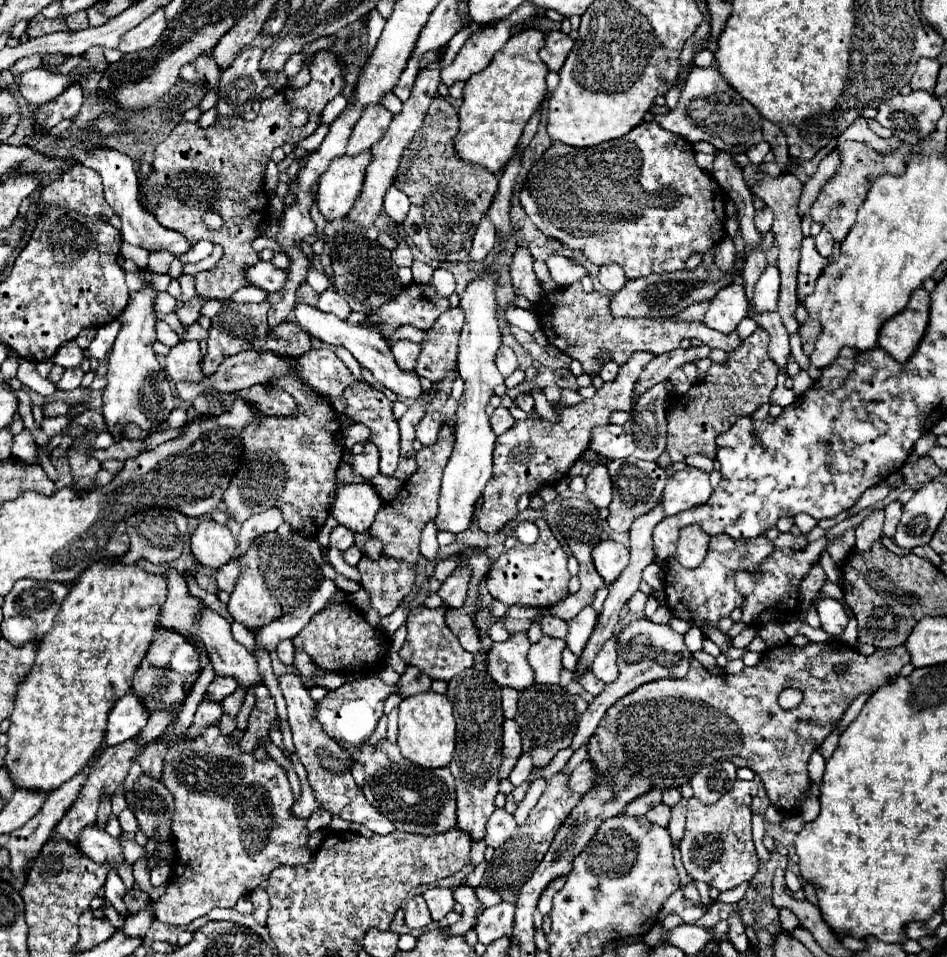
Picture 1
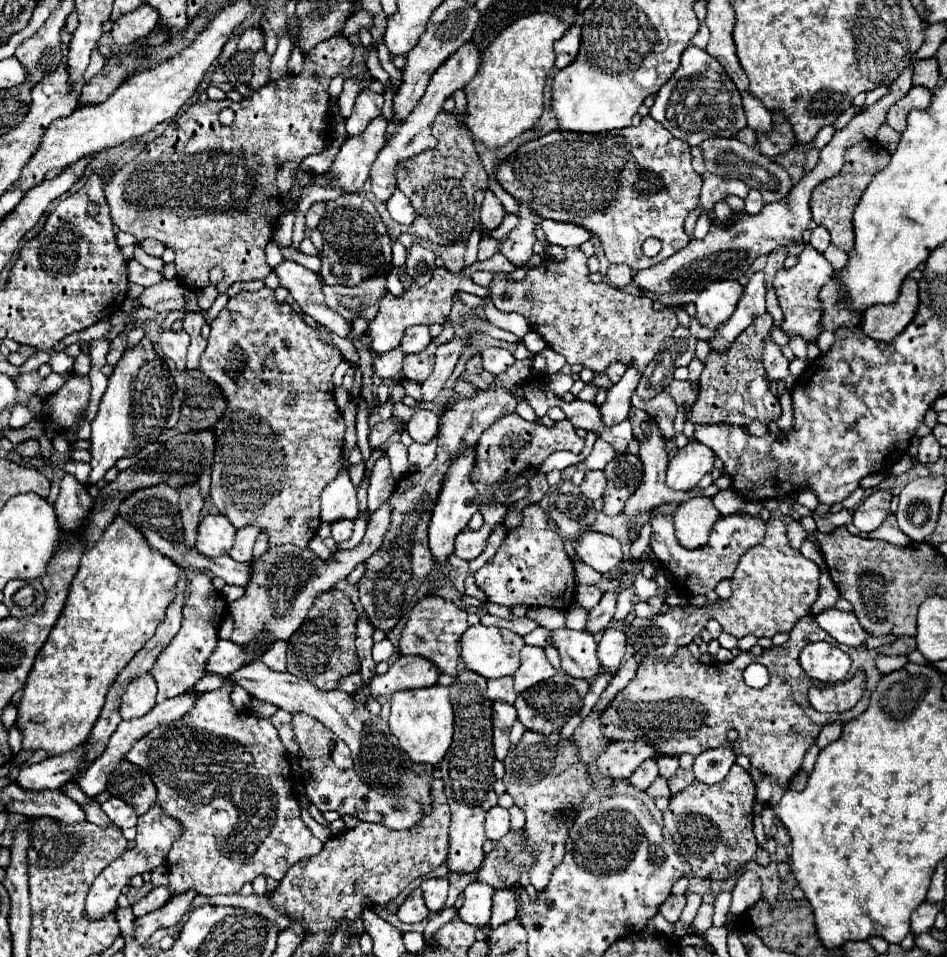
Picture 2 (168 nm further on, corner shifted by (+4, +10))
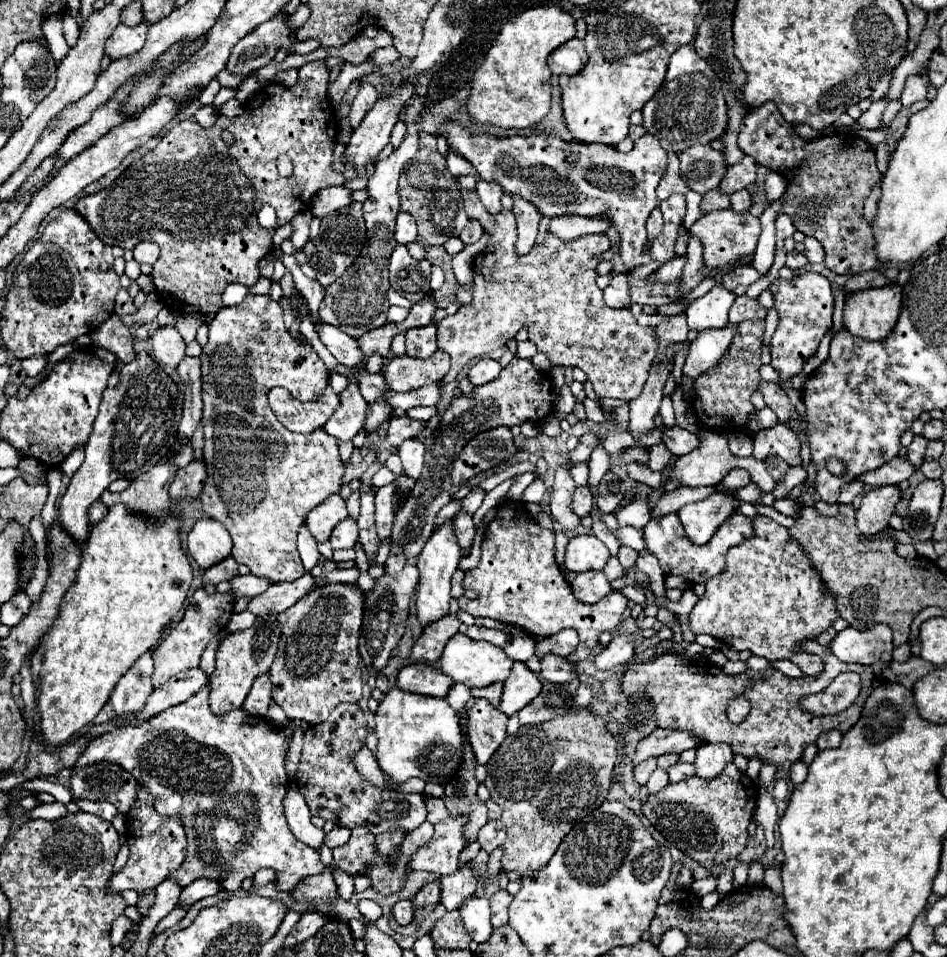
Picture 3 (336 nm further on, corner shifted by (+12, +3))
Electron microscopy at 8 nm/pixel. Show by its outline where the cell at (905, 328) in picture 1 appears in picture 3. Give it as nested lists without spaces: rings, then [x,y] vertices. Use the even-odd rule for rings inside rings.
[[[896,283],[878,289],[864,289],[860,293],[846,293],[844,327],[856,337],[882,341],[894,329],[900,305],[902,287]]]

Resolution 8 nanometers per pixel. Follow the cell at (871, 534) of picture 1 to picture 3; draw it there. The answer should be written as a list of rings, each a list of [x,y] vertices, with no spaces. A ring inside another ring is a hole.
[[[896,485],[876,487],[868,491],[858,509],[858,519],[856,519],[858,529],[868,535],[886,529],[898,501],[900,501],[900,489]]]

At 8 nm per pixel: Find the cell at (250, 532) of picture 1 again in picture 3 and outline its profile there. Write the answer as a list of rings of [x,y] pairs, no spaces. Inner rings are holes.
[[[228,557],[226,561],[222,561],[222,563],[218,563],[218,565],[210,567],[210,569],[206,569],[202,583],[216,587],[218,583],[230,581],[232,577],[236,577],[236,573],[238,573],[238,563],[234,561],[234,557]]]

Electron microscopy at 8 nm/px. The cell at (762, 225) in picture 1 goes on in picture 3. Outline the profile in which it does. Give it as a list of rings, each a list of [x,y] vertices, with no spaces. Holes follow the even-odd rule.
[[[746,189],[744,191],[736,191],[736,193],[730,195],[730,203],[732,203],[734,211],[742,213],[742,211],[746,211],[752,205],[752,197],[750,197],[750,193]]]

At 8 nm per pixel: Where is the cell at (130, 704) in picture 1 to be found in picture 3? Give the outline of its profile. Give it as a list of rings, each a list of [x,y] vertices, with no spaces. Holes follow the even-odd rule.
[[[148,651],[136,659],[136,663],[128,669],[124,677],[120,677],[110,699],[116,715],[130,715],[144,707],[148,695],[154,689],[150,683],[152,671],[154,671],[154,661],[152,653]]]

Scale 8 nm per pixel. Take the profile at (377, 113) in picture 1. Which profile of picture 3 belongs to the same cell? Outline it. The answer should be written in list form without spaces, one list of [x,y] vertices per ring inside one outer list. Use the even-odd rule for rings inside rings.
[[[360,83],[358,95],[354,97],[352,107],[350,107],[350,115],[348,115],[352,129],[356,129],[356,127],[362,123],[364,115],[372,109],[372,105],[376,103],[378,97],[380,97],[380,93],[376,91],[374,85],[370,85],[370,83]]]

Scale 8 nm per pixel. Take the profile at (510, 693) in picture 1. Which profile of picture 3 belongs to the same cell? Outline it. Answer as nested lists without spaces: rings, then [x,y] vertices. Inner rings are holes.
[[[492,683],[492,685],[482,687],[482,689],[472,689],[472,695],[474,697],[486,697],[494,707],[498,707],[498,699],[502,695],[502,683]]]

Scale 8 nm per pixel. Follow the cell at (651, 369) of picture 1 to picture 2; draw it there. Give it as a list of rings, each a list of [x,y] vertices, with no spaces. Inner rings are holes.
[[[628,366],[626,374],[620,378],[620,382],[616,382],[608,390],[606,402],[600,406],[600,412],[608,426],[626,420],[628,410],[630,410],[630,398],[634,394],[640,378],[642,378],[642,372],[636,366]]]

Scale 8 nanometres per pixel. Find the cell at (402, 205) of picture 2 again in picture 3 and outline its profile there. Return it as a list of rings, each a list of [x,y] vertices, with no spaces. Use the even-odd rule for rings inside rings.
[[[398,213],[396,219],[396,233],[394,233],[396,241],[400,245],[410,245],[418,239],[418,231],[416,231],[416,221],[412,215],[408,213]]]

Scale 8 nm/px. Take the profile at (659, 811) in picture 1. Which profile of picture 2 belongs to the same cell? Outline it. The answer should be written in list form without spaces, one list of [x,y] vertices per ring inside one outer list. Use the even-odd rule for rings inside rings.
[[[658,776],[658,778],[650,784],[650,788],[646,790],[646,794],[648,794],[652,800],[656,800],[656,798],[670,798],[668,780],[666,780],[666,778],[662,778],[662,776]]]

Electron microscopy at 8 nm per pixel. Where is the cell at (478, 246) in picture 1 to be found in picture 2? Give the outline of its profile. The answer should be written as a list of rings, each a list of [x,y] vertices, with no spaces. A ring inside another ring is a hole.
[[[486,190],[484,202],[482,202],[482,208],[480,208],[480,222],[482,222],[484,230],[498,228],[504,216],[506,216],[506,212],[504,212],[504,206],[500,204],[500,200],[490,190]]]

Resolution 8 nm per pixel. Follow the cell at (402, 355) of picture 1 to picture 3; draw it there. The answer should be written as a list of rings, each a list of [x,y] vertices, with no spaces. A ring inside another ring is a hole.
[[[436,323],[406,331],[406,355],[420,357],[420,359],[432,357],[438,349],[436,347],[436,335],[438,335]]]

